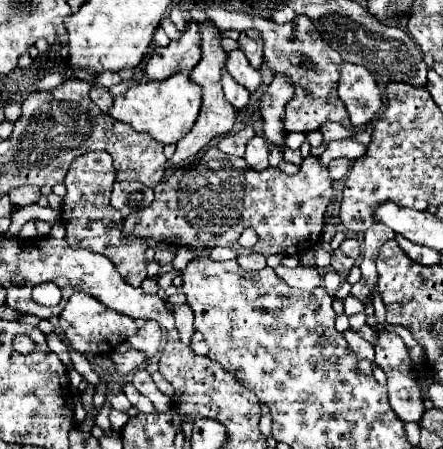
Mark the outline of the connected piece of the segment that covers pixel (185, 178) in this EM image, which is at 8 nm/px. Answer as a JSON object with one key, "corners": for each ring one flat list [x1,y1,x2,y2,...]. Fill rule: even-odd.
{"corners":[[341,139,331,141,325,151,319,157,305,157,301,169,297,175,287,175,277,167,267,167,265,171,253,171,245,159,229,157,221,153,217,147,209,147,205,153,197,153,185,163,181,163,173,173,169,173,153,191,155,199,149,207,125,217,123,231,129,235,129,241,135,239,153,239,159,243,169,243,177,247,235,247,239,253,263,253,263,255,297,255,313,249,319,243,323,225,325,225,325,209,333,201,333,181,329,179,329,163,335,157,347,157,347,159,359,159,365,155,367,147,355,139],[245,227,251,227,259,241,251,249,239,247,239,237]]}

